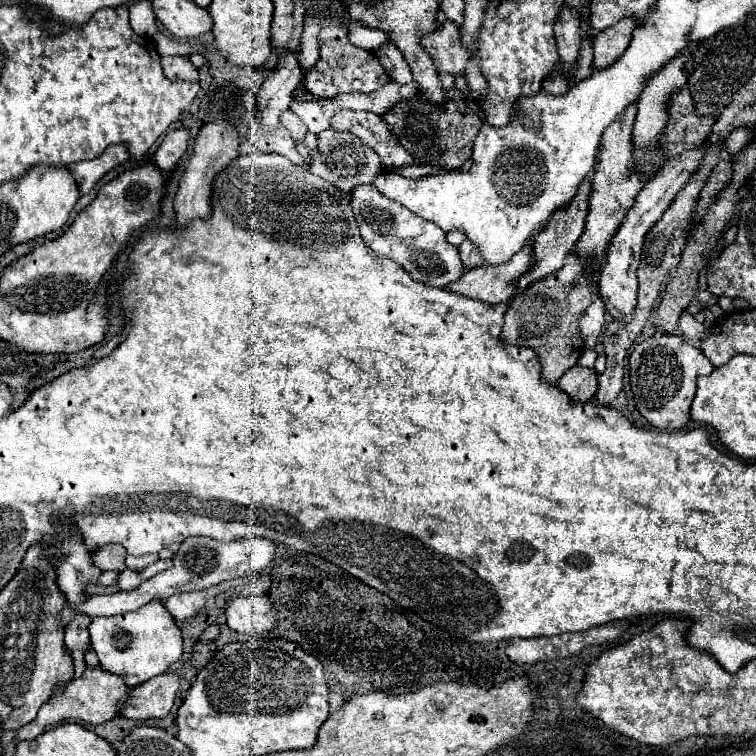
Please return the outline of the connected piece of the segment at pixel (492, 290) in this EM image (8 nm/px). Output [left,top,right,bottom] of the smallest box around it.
[447,243,531,307]

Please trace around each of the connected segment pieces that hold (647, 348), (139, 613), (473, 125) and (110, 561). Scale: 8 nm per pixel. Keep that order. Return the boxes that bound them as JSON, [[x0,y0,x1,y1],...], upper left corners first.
[[629,333,713,431],[89,603,183,687],[383,87,483,171],[97,545,127,571]]

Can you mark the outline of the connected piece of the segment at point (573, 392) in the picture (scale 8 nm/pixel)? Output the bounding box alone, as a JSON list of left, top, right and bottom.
[557,365,597,403]

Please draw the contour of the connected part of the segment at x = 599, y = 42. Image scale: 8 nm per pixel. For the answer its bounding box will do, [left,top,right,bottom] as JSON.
[593,17,635,69]

